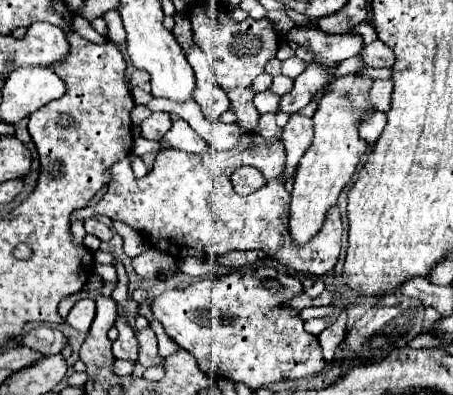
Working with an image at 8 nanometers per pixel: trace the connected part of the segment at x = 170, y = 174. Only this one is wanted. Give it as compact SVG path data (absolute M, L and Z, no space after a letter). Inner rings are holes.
M252 132L245 133L240 143L249 144L237 145L231 151L217 151L209 147L205 155L161 149L153 169L141 179L133 177L131 156L128 155L121 163L113 165L111 181L107 185L109 189L99 205L93 207L95 215L107 215L113 221L127 223L155 249L177 259L213 259L233 249L259 249L265 257L283 263L297 277L319 279L327 275L335 267L341 251L343 227L339 209L333 207L323 229L305 247L297 249L287 231L287 209L291 195L287 193L285 185L279 183L285 167L283 143L279 139L271 141ZM244 165L257 167L269 183L265 183L257 193L241 197L231 185L231 175Z

